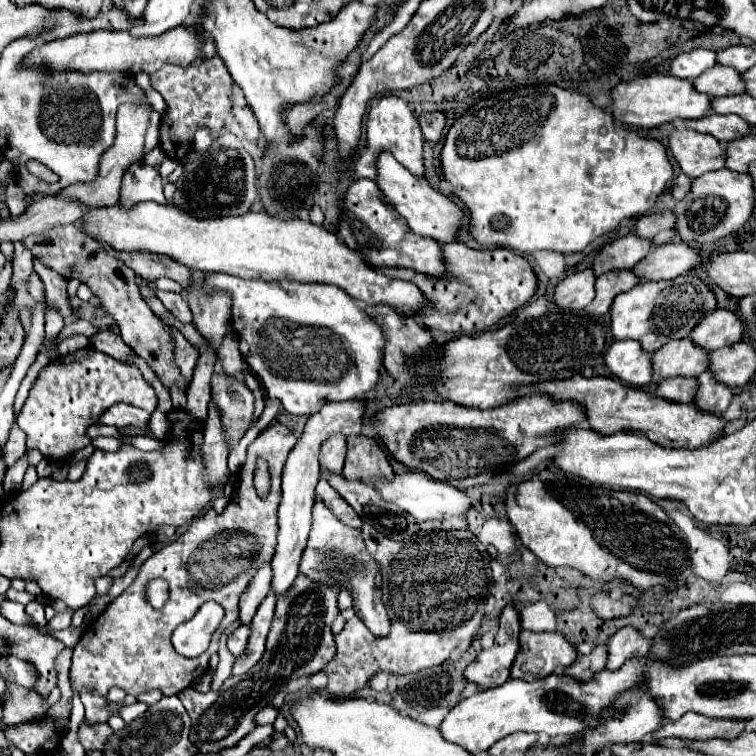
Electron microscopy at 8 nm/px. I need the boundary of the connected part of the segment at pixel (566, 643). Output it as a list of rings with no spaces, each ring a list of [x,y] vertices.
[[[521,631],[519,653],[511,669],[511,677],[535,681],[547,677],[577,659],[577,647],[559,631],[535,633]]]

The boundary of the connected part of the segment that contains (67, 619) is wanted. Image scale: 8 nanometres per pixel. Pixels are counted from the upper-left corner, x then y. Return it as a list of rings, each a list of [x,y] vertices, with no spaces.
[[[65,609],[61,613],[55,613],[55,617],[49,621],[49,629],[65,629],[71,625],[71,619],[73,619],[73,609]]]

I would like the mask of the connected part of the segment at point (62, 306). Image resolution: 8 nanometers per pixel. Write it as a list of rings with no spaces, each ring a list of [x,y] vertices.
[[[35,261],[35,271],[39,273],[41,281],[45,283],[45,299],[51,307],[55,307],[61,317],[69,317],[73,311],[71,311],[71,305],[69,305],[69,295],[67,295],[67,279],[63,275],[57,275],[55,271],[49,271],[45,267],[45,263],[37,263]]]

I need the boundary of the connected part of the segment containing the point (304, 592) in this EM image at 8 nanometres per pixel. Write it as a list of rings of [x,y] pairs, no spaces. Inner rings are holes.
[[[299,575],[285,595],[277,597],[273,625],[267,637],[267,649],[263,659],[243,675],[243,679],[227,679],[219,691],[199,693],[193,687],[187,687],[177,697],[191,717],[191,743],[201,753],[219,753],[225,747],[237,745],[247,733],[257,725],[253,723],[257,711],[261,711],[267,701],[271,701],[275,691],[287,685],[291,679],[309,677],[319,673],[329,659],[335,655],[335,643],[331,633],[331,623],[339,613],[337,607],[337,585],[313,583]]]

